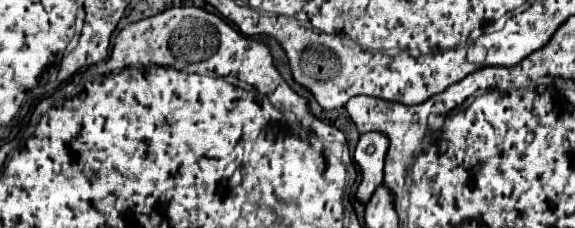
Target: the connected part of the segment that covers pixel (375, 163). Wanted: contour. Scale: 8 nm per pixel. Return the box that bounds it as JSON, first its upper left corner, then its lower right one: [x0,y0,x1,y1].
[355,133,387,203]

